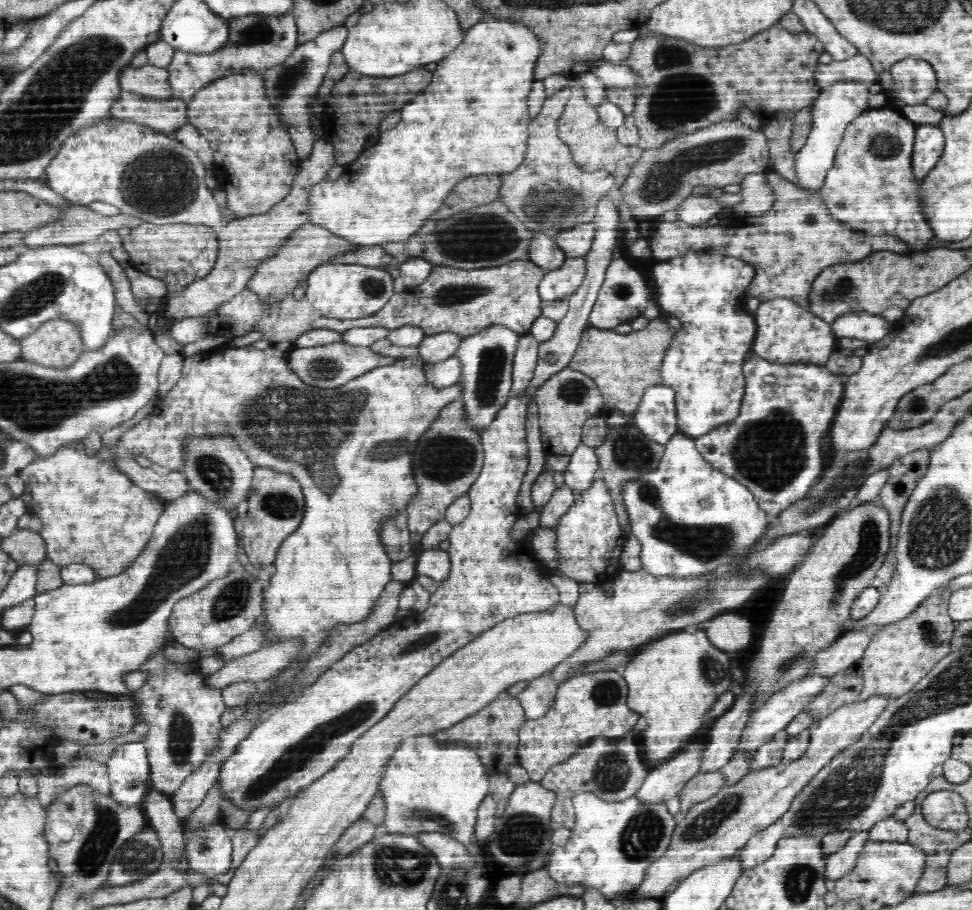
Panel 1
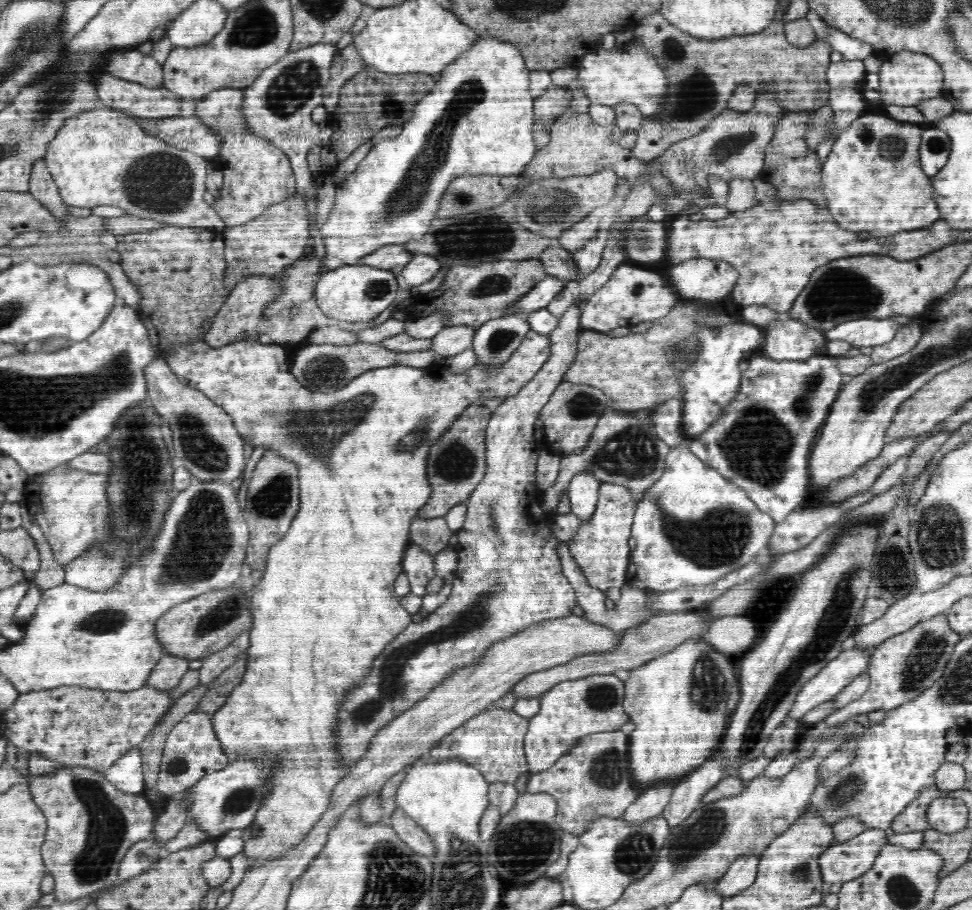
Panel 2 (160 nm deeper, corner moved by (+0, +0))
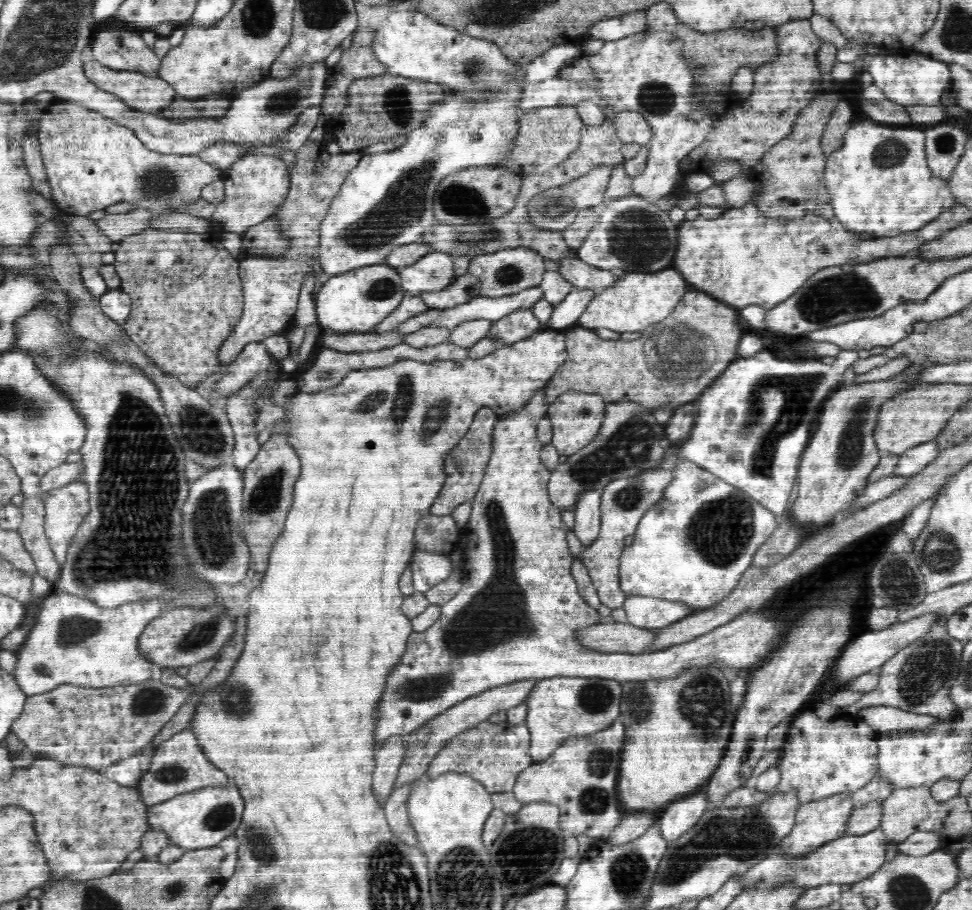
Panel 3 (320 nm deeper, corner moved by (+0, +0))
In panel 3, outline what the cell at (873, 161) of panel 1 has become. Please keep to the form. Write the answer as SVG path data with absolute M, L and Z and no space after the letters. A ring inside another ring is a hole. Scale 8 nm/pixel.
M859 120L845 130L841 144L827 156L824 182L828 187L835 218L851 232L859 236L884 238L916 231L922 224L932 222L938 214L952 209L954 199L949 194L945 180L934 176L925 154L925 132L916 128L894 128L872 120Z

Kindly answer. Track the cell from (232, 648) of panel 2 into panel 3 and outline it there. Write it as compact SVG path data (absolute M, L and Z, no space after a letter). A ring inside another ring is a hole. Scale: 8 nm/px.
M148 680L142 684L125 687L83 688L78 685L60 685L54 690L27 698L23 712L12 724L12 732L34 756L56 760L57 763L86 767L102 772L112 763L137 755L148 746L160 730L178 713L195 692L195 685L176 689L161 680Z

